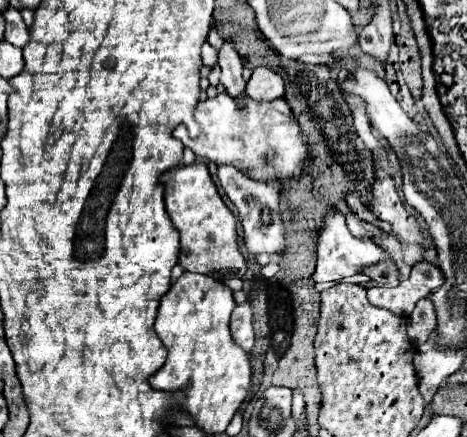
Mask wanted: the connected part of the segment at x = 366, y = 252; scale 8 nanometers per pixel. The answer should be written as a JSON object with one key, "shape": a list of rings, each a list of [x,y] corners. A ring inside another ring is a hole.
{"shape":[[[330,212],[326,216],[324,230],[320,232],[320,238],[318,238],[318,262],[316,262],[316,272],[312,280],[314,282],[340,282],[344,278],[350,278],[362,272],[364,268],[372,264],[378,264],[384,258],[386,258],[386,252],[378,244],[374,244],[368,238],[356,238],[350,234],[342,212]]]}

